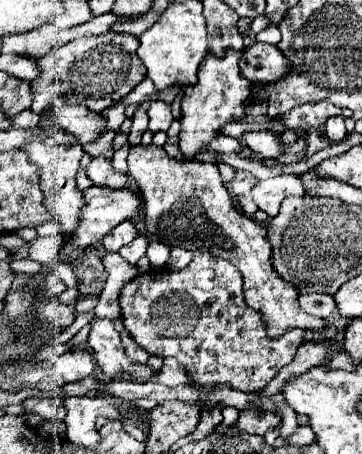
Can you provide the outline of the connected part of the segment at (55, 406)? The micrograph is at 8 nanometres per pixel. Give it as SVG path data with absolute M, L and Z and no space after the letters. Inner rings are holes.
M29 398L23 402L25 412L39 414L45 420L63 420L65 418L65 406L59 398Z

